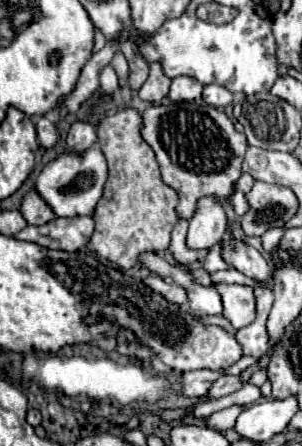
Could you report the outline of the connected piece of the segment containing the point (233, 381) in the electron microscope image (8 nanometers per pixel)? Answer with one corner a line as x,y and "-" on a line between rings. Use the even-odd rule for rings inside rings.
223,375
223,377
219,377
219,379
213,383
213,387
209,389
207,395
209,395
209,397
223,397
223,395
229,395
229,393
245,387
245,385
247,385
247,383
241,379
241,375

